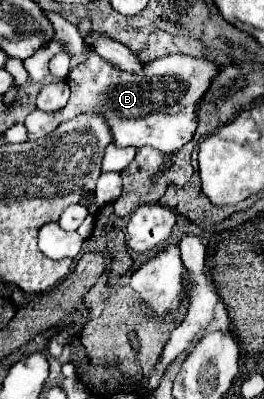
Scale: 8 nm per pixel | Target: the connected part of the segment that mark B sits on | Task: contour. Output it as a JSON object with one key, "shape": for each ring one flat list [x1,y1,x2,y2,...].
{"shape":[[90,52,88,60,72,68,66,78,66,84,70,86,68,104,58,112,34,110,26,116,24,124,30,140,38,140,56,130,58,124,86,110,98,110,108,120,116,146,152,146,172,154,192,140,198,128,198,102,216,74,216,62,208,58,192,58,188,54,166,54,152,62,144,62,140,74,130,74]]}

